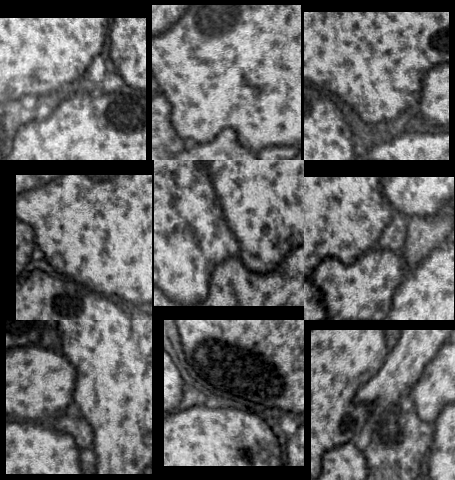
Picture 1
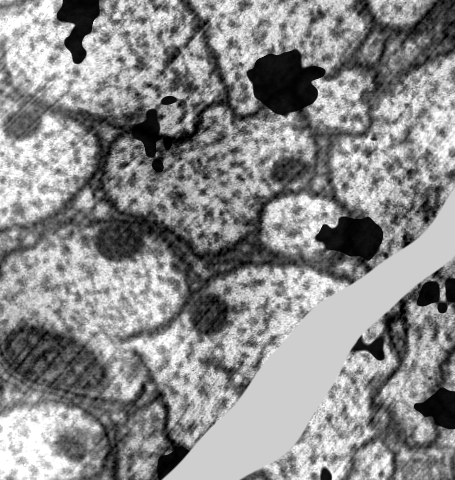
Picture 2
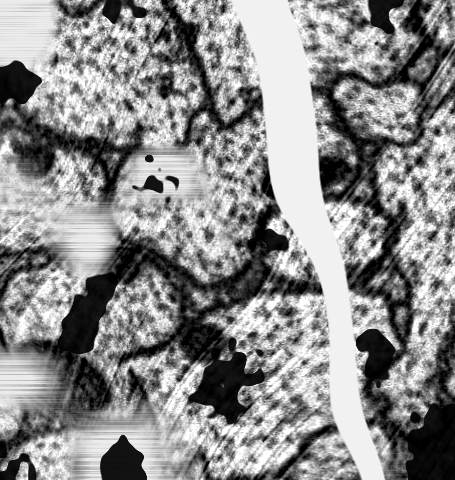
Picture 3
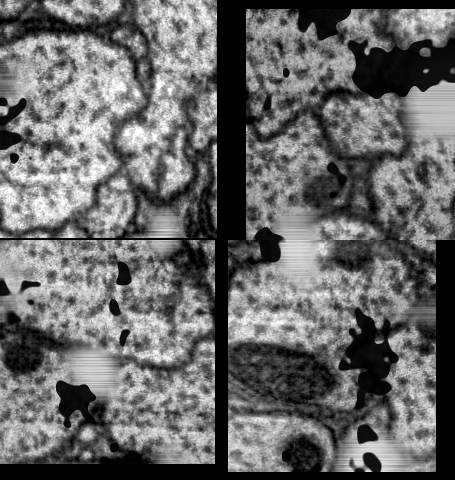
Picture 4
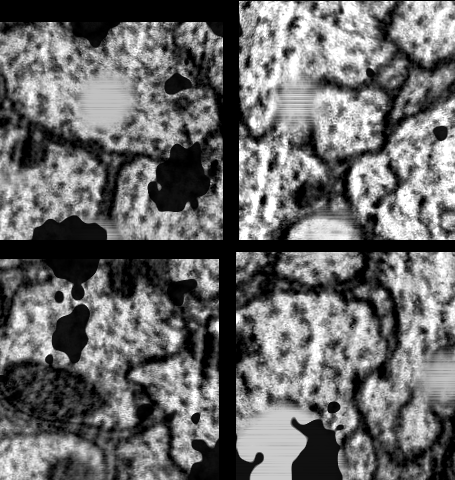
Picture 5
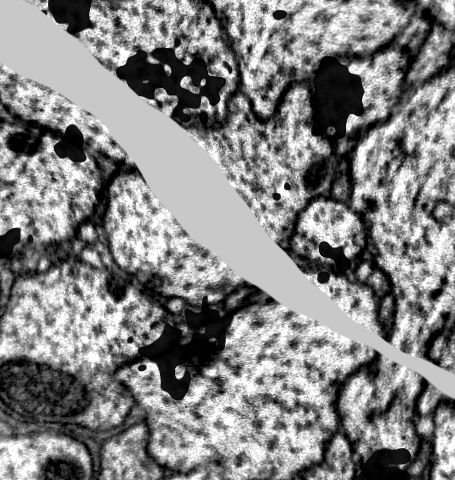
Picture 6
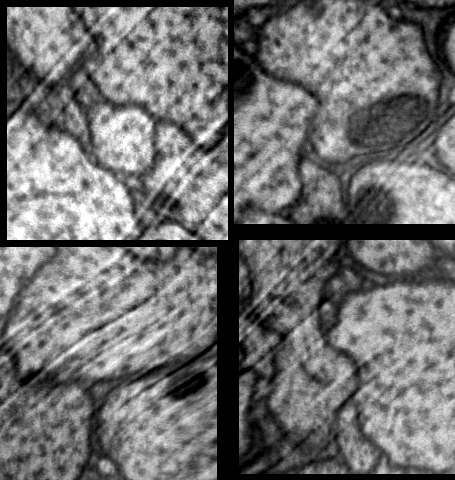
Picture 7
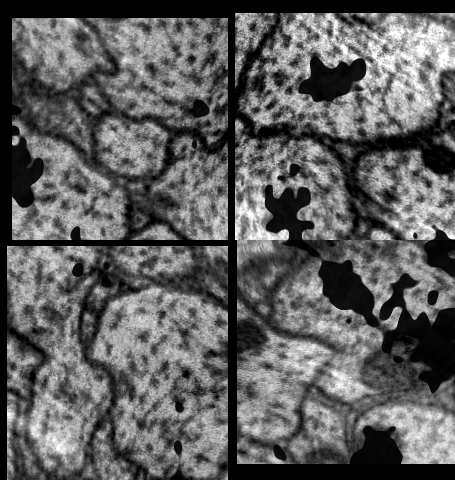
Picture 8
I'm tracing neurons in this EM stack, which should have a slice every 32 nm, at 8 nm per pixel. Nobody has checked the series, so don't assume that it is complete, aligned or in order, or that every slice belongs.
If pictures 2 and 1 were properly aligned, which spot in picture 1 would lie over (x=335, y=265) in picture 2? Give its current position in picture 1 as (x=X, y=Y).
(x=57, y=423)

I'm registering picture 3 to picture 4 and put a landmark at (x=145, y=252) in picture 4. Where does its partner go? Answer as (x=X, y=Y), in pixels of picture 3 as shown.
(x=141, y=31)

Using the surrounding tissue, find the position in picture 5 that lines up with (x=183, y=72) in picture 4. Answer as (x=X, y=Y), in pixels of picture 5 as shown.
(x=433, y=325)

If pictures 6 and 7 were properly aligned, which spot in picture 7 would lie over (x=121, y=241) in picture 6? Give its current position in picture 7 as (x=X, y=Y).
(x=68, y=459)

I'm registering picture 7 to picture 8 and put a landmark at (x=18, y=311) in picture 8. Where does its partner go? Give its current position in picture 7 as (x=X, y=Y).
(x=261, y=298)

